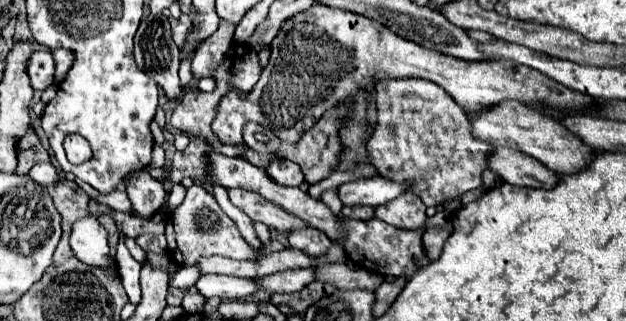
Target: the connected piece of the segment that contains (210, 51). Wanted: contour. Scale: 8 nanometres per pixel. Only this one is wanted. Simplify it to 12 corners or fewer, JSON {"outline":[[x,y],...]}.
{"outline":[[225,23],[205,39],[193,57],[197,87],[199,77],[223,61],[235,35],[235,23]]}

